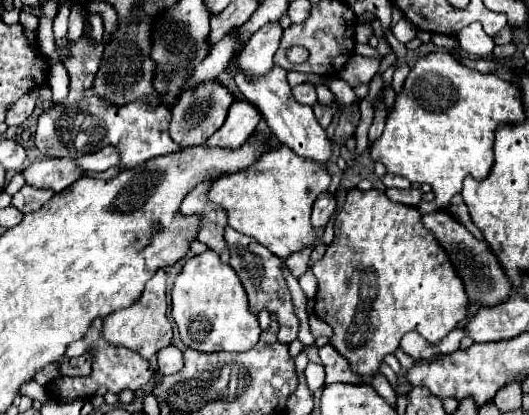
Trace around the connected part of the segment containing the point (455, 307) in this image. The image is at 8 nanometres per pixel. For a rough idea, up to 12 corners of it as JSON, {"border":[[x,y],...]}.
{"border":[[350,189],[314,313],[362,383],[468,315],[416,207]]}

